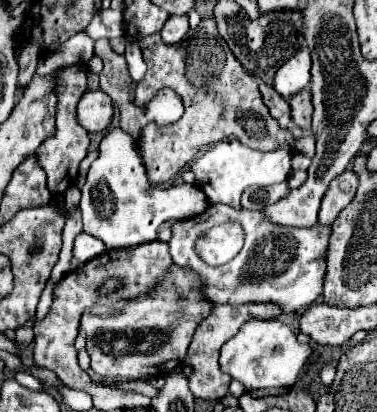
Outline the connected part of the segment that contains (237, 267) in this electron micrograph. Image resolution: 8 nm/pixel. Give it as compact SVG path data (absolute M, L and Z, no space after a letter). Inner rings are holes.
M210 204L210 208L206 208L200 216L176 222L172 226L174 236L168 242L170 244L170 254L176 254L174 262L178 266L190 266L196 274L200 274L202 282L204 282L204 296L208 300L212 300L214 304L246 304L246 302L276 302L280 304L286 312L298 312L310 304L316 302L316 298L322 294L322 280L324 280L324 272L326 272L326 246L328 246L328 236L330 236L330 228L322 228L320 224L312 226L312 228L284 228L284 226L276 226L272 222L268 222L262 212L256 210L234 210L226 204ZM214 214L226 214L228 222L238 222L244 230L244 248L238 252L236 258L232 258L228 264L218 266L218 268L210 268L198 254L194 248L194 242L198 240L198 236L202 236L202 232L206 232L206 228L214 226Z

